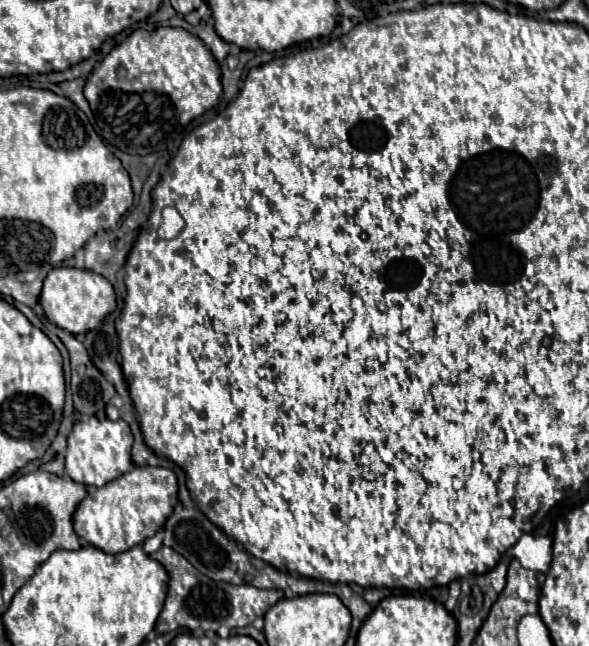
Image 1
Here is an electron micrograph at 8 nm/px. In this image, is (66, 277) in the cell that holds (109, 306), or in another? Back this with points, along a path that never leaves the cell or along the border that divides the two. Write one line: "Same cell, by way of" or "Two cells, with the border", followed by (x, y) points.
Same cell, by way of (80, 303)

